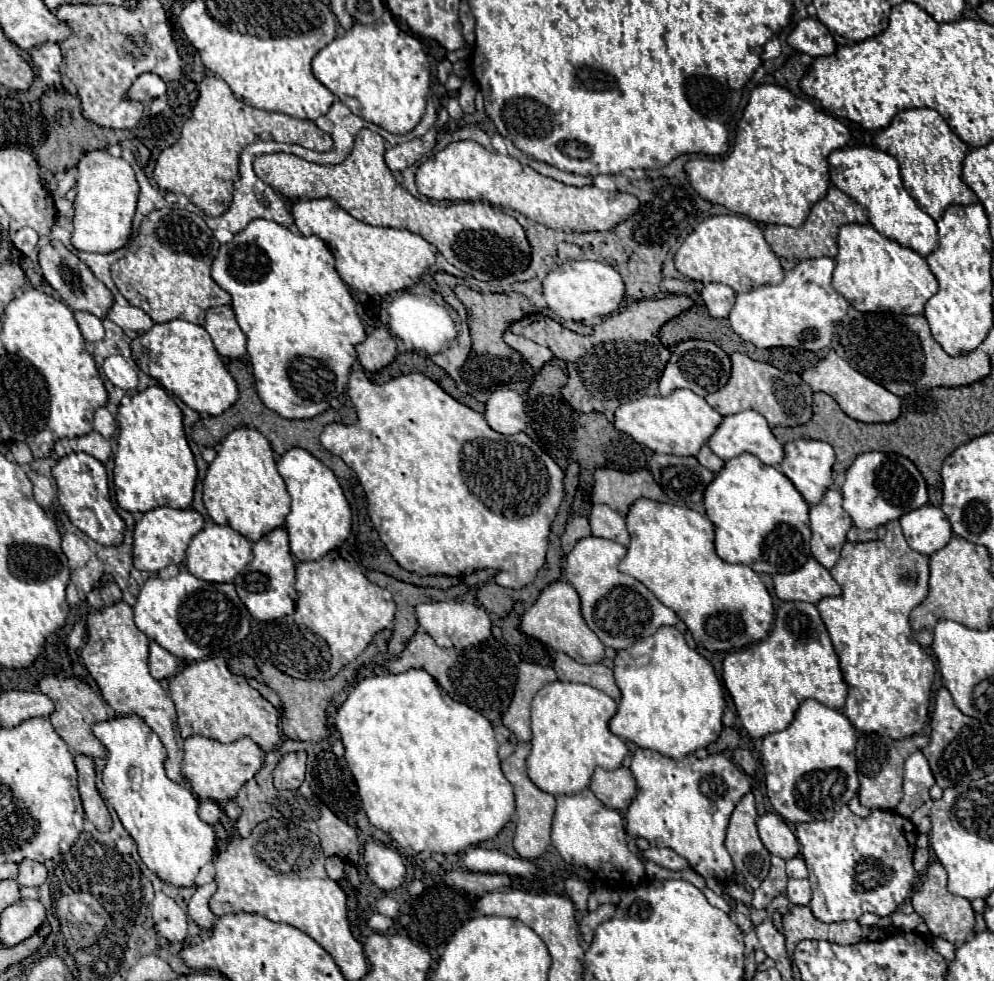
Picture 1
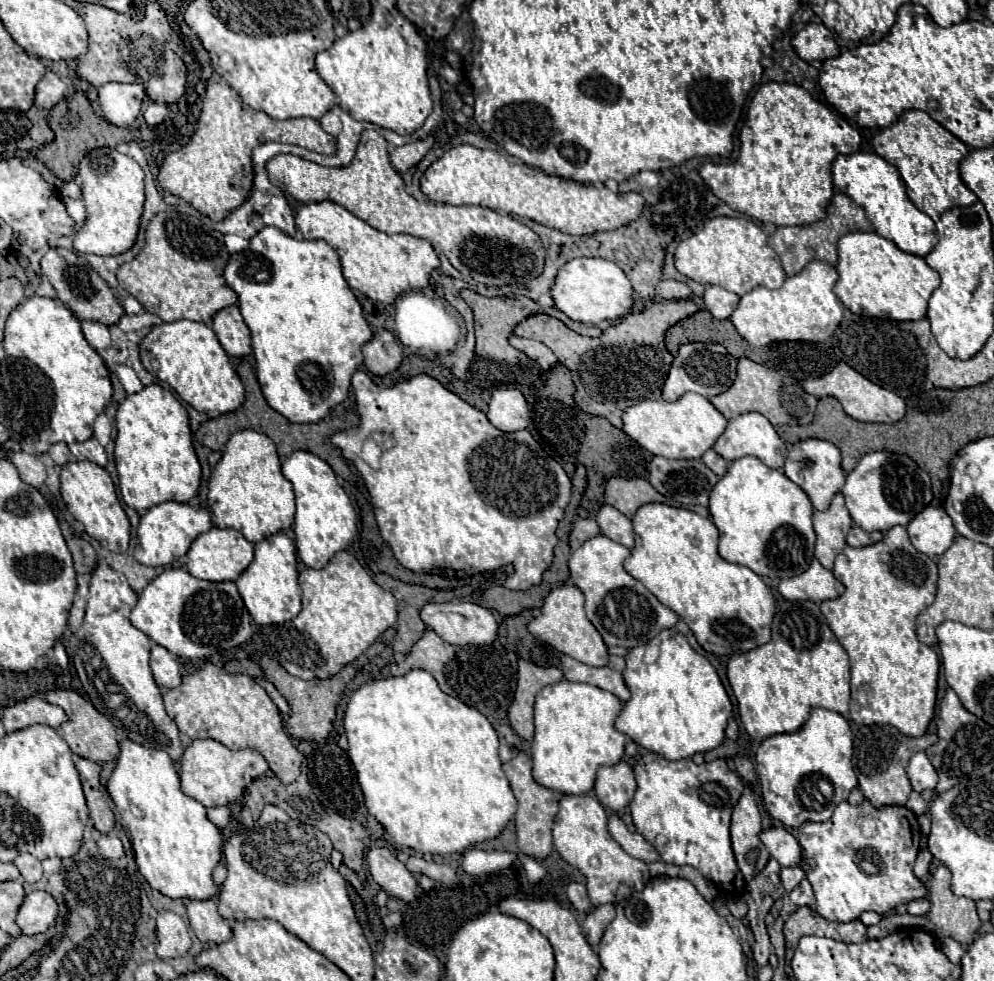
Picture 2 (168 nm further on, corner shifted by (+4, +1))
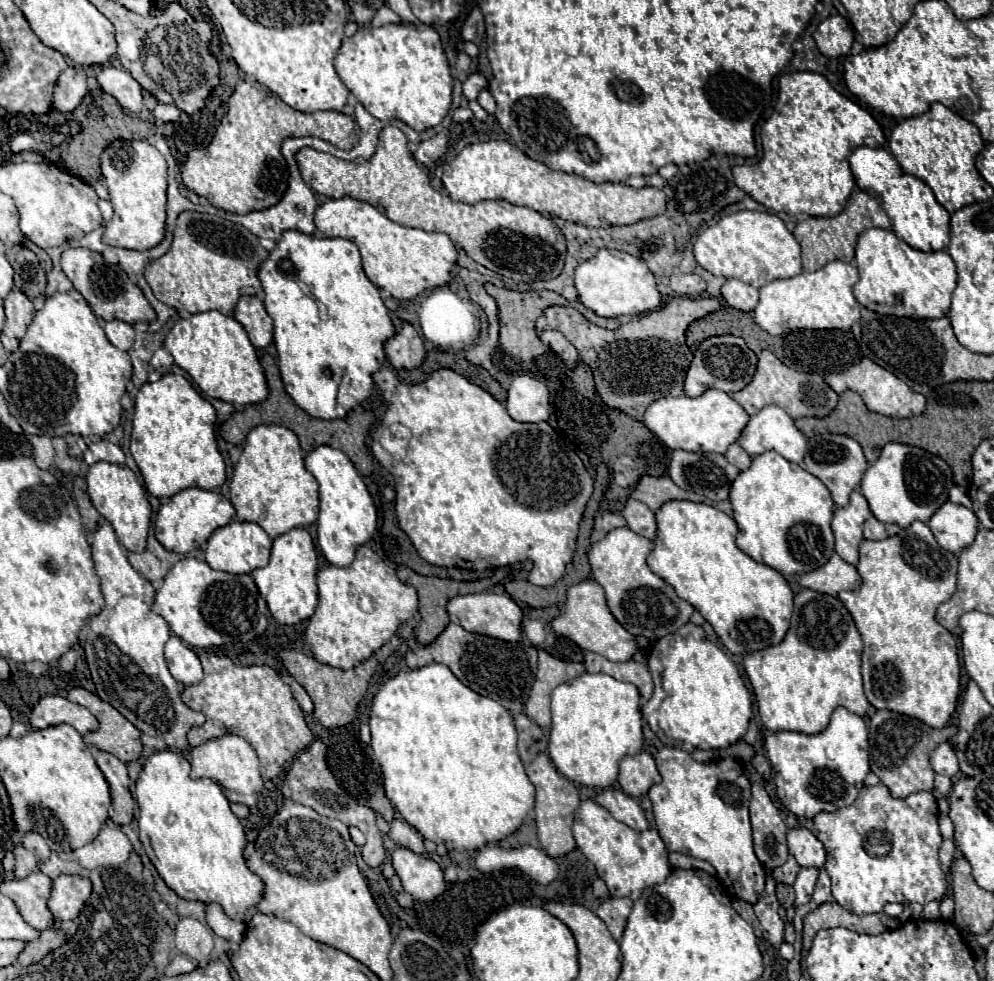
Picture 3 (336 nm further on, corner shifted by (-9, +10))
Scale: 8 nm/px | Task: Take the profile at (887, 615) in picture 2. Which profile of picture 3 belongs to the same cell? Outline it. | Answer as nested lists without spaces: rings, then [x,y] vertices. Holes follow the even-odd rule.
[[[912,522],[908,530],[886,540],[862,540],[856,570],[862,578],[862,588],[856,592],[840,592],[838,600],[852,614],[854,624],[864,640],[862,676],[868,702],[874,708],[908,714],[910,718],[916,718],[932,728],[944,728],[956,708],[960,692],[960,664],[956,640],[944,626],[936,622],[934,614],[938,604],[946,602],[956,592],[956,556],[948,552],[946,560],[946,550],[936,542],[930,528],[924,522]]]

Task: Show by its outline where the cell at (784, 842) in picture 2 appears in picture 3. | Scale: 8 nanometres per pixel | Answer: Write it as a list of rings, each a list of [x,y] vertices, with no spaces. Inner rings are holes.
[[[790,828],[786,834],[788,840],[788,852],[796,858],[800,866],[814,866],[822,868],[824,866],[824,846],[820,840],[808,830],[808,828]]]

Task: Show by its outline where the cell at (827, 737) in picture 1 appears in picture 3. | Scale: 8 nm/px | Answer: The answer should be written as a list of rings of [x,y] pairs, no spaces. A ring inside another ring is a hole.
[[[842,706],[832,712],[822,732],[774,732],[766,738],[764,748],[776,776],[778,798],[798,818],[814,818],[818,812],[850,806],[870,772],[866,722]]]

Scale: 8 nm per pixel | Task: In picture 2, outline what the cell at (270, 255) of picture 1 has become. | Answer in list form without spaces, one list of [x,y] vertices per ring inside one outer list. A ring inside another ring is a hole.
[[[265,227],[251,239],[247,251],[231,257],[225,267],[225,281],[239,295],[241,315],[251,329],[257,379],[267,403],[291,423],[321,421],[325,415],[323,405],[335,385],[333,367],[349,365],[351,377],[363,363],[363,343],[373,337],[373,331],[363,317],[363,307],[341,273],[337,251],[325,241],[297,241],[275,227]]]

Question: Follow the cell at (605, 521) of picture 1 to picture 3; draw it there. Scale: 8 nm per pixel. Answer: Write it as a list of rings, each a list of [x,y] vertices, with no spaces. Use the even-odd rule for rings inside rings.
[[[632,498],[626,500],[626,506],[622,510],[624,520],[628,522],[628,528],[648,540],[654,540],[656,536],[656,522],[654,522],[654,512],[644,506],[642,502],[636,502]]]

